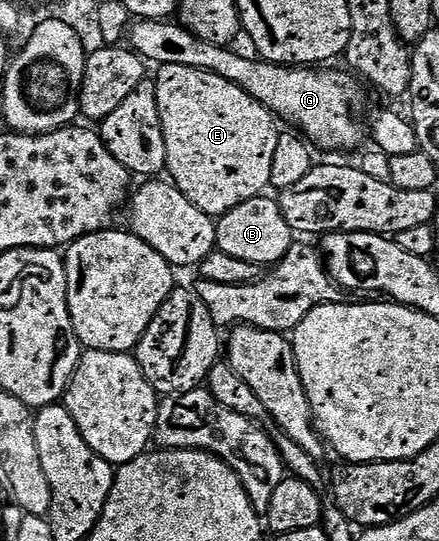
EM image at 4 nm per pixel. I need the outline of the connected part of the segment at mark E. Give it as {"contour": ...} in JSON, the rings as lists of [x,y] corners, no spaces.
{"contour":[[[168,64],[157,72],[159,74],[154,87],[164,132],[169,181],[184,196],[188,196],[188,200],[192,200],[196,208],[211,216],[227,214],[232,208],[259,197],[265,191],[262,189],[270,186],[272,156],[280,137],[275,115],[271,114],[267,106],[261,106],[248,92],[211,70],[184,68],[184,64]]]}

